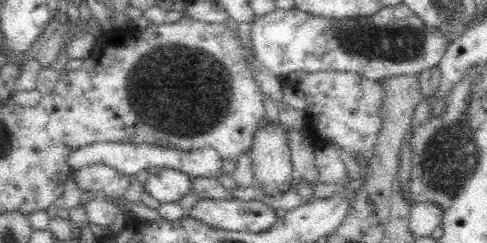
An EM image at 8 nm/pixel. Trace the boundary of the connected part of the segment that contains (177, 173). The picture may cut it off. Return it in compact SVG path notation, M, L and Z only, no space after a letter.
M159 168L156 172L150 171L148 178L143 184L145 194L148 194L152 199L162 203L178 202L187 192L190 192L191 177L181 170L172 170L171 168Z

